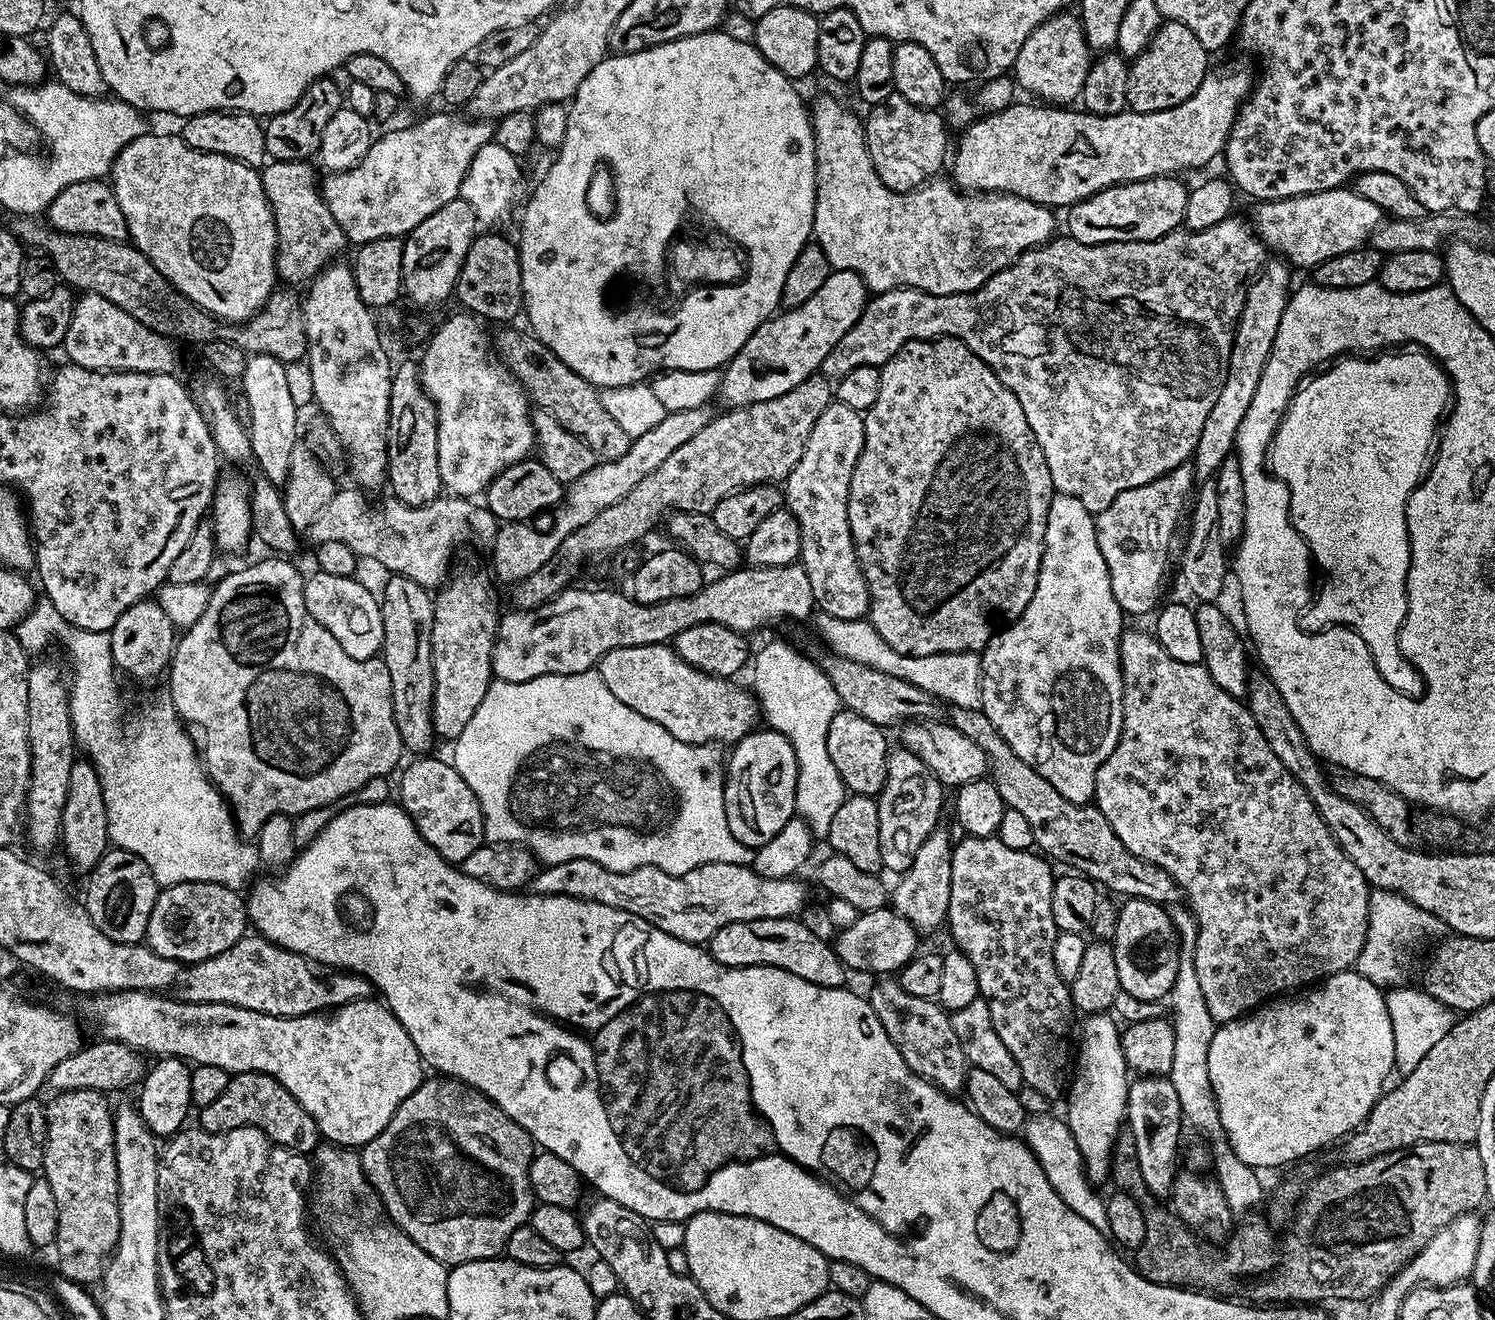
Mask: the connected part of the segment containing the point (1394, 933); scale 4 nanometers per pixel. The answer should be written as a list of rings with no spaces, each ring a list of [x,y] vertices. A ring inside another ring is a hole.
[[[1373,891],[1368,897],[1368,940],[1362,946],[1360,957],[1356,959],[1355,971],[1361,972],[1370,982],[1382,990],[1399,985],[1404,976],[1404,951],[1411,944],[1419,942],[1423,936],[1432,936],[1441,931],[1439,916],[1432,916],[1426,910],[1414,906],[1405,896],[1396,892]]]

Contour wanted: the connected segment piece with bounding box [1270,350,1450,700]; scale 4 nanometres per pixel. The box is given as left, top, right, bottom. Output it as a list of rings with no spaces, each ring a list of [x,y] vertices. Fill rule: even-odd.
[[[1396,350],[1391,354],[1377,356],[1380,356],[1377,360],[1368,360],[1372,358],[1337,359],[1331,366],[1317,371],[1315,375],[1301,383],[1296,393],[1292,395],[1292,401],[1288,404],[1283,418],[1280,419],[1276,433],[1272,435],[1270,471],[1288,488],[1288,497],[1290,498],[1288,513],[1292,524],[1296,527],[1296,533],[1306,542],[1315,567],[1319,571],[1320,568],[1324,571],[1324,585],[1321,586],[1320,593],[1317,596],[1315,593],[1311,603],[1299,613],[1298,623],[1301,629],[1328,630],[1333,626],[1339,626],[1351,628],[1353,632],[1360,633],[1364,637],[1364,643],[1372,650],[1372,655],[1379,665],[1380,677],[1386,682],[1386,686],[1398,690],[1398,694],[1414,700],[1423,696],[1426,691],[1424,679],[1420,676],[1420,671],[1402,654],[1399,637],[1400,627],[1406,618],[1408,609],[1408,571],[1412,561],[1412,547],[1408,541],[1408,499],[1425,475],[1426,465],[1429,463],[1430,453],[1433,451],[1434,441],[1437,439],[1438,429],[1442,424],[1442,417],[1450,404],[1450,381],[1439,363],[1423,351]]]

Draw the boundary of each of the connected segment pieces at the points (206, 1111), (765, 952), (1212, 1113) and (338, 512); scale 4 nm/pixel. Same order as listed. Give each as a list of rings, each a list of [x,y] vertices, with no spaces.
[[[265,1072],[235,1073],[229,1079],[226,1091],[217,1100],[210,1102],[210,1106],[199,1109],[198,1115],[200,1115],[199,1127],[206,1132],[257,1128],[266,1133],[276,1144],[295,1152],[315,1153],[322,1140],[320,1127],[298,1102],[298,1098],[294,1098],[294,1094],[286,1090],[286,1086],[282,1086]]]
[[[762,918],[750,922],[734,922],[715,932],[706,947],[712,957],[727,968],[781,968],[823,988],[843,988],[846,984],[846,969],[838,958],[835,947],[806,930],[806,926],[798,918]]]
[[[1195,931],[1183,933],[1180,942],[1180,969],[1178,978],[1170,993],[1172,1000],[1172,1025],[1175,1030],[1173,1065],[1168,1071],[1168,1079],[1177,1091],[1178,1102],[1183,1111],[1184,1120],[1200,1130],[1209,1140],[1210,1162],[1214,1164],[1214,1178],[1234,1214],[1246,1212],[1258,1205],[1262,1198],[1261,1176],[1257,1169],[1242,1162],[1233,1152],[1222,1127],[1221,1115],[1218,1114],[1217,1100],[1209,1076],[1210,1041],[1216,1033],[1217,1024],[1206,1007],[1206,997],[1202,994],[1202,985],[1198,982],[1198,970],[1192,965],[1192,954],[1196,951]]]
[[[341,487],[333,494],[326,510],[322,510],[306,530],[309,542],[312,546],[322,542],[346,542],[356,557],[364,559],[365,556],[389,568],[389,573],[410,578],[423,588],[439,589],[449,579],[448,567],[459,544],[469,540],[472,544],[488,546],[496,539],[497,518],[483,503],[441,494],[426,506],[414,508],[401,500],[387,498],[376,512],[375,506],[364,497],[367,495],[359,487],[351,487]]]

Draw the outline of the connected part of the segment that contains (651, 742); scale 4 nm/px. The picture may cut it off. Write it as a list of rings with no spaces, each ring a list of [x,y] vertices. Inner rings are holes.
[[[589,670],[579,672],[578,674],[554,674],[553,676],[543,676],[542,678],[530,678],[530,682],[506,682],[505,680],[493,679],[492,685],[486,690],[486,698],[482,698],[482,703],[478,705],[478,710],[474,710],[474,718],[470,718],[470,722],[466,722],[466,730],[462,730],[462,734],[451,745],[451,748],[452,756],[450,755],[450,763],[452,767],[458,770],[458,774],[462,774],[466,786],[470,786],[470,790],[474,790],[474,794],[480,803],[480,809],[484,815],[485,841],[489,844],[519,844],[520,847],[527,848],[541,865],[547,866],[557,864],[558,862],[570,862],[570,858],[590,858],[594,862],[598,862],[615,872],[629,872],[642,866],[654,866],[671,876],[681,876],[703,864],[726,862],[727,864],[751,865],[752,863],[753,849],[746,848],[742,842],[738,842],[738,838],[734,838],[734,834],[730,834],[728,823],[726,822],[726,806],[724,805],[726,760],[723,755],[720,757],[721,749],[715,743],[687,744],[686,742],[678,742],[678,738],[674,738],[662,726],[658,726],[658,722],[650,722],[650,718],[642,718],[642,714],[630,710],[630,706],[626,706],[626,702],[618,702],[618,698],[614,698],[614,694],[610,694],[610,690],[606,690],[606,682],[602,682],[599,671]]]

